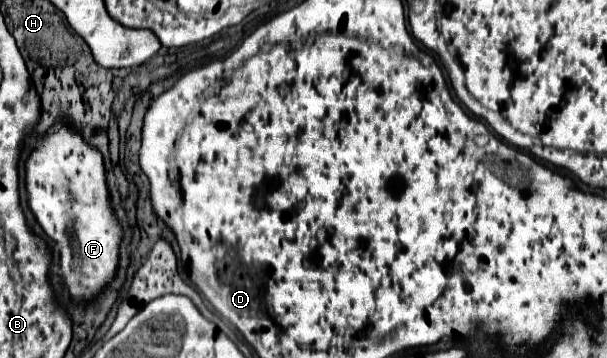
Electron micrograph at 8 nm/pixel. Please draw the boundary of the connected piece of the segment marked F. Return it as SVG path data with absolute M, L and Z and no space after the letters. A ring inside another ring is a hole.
M59 123L29 155L25 167L29 207L43 231L59 243L63 281L73 299L89 301L115 277L123 235L111 209L103 157L73 127Z

